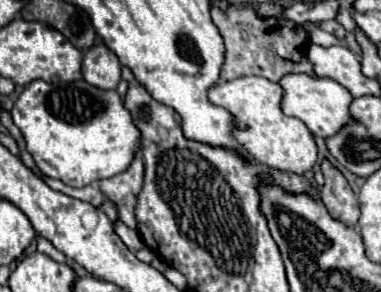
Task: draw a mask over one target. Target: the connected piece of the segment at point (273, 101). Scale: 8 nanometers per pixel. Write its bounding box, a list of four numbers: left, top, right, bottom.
[208,76,318,174]

